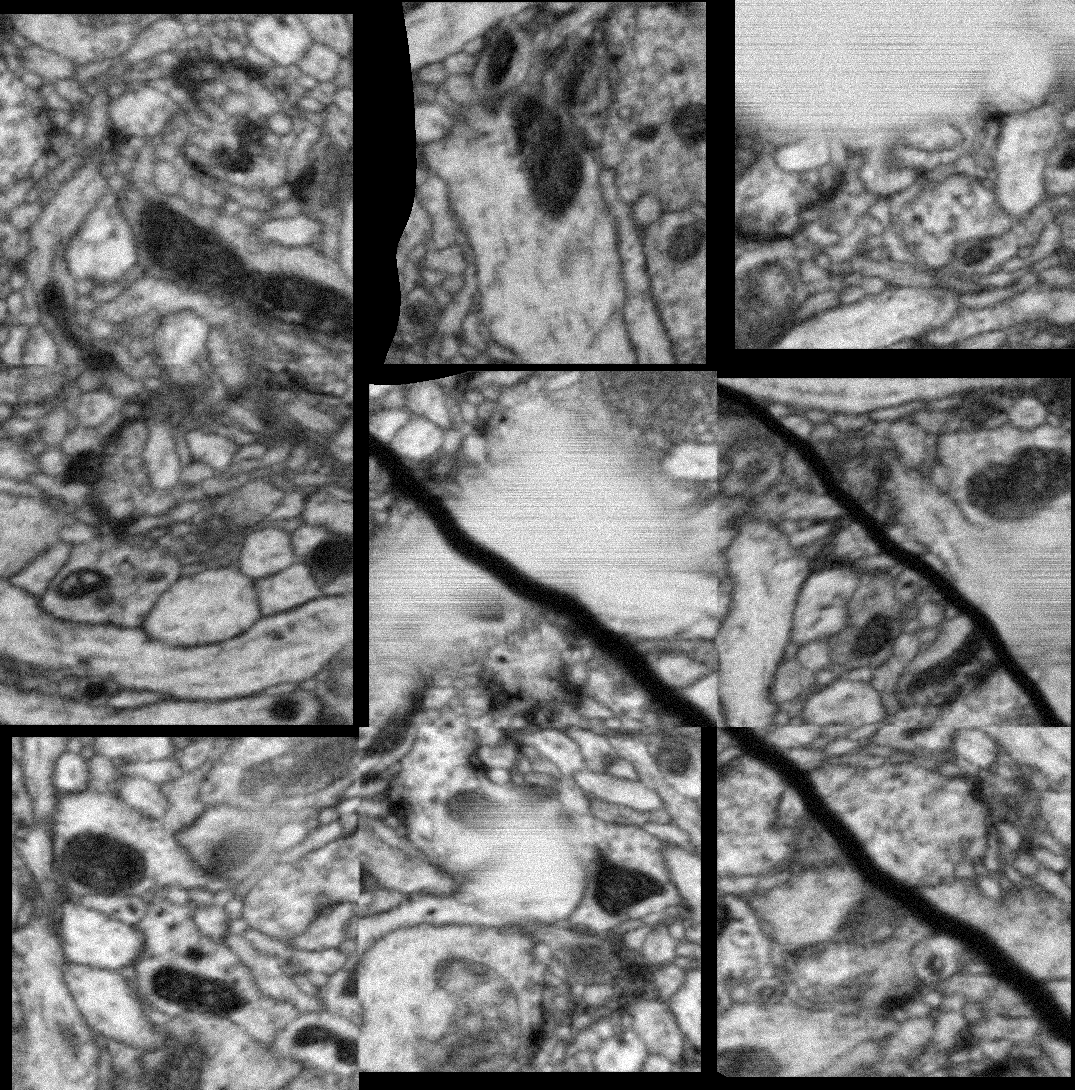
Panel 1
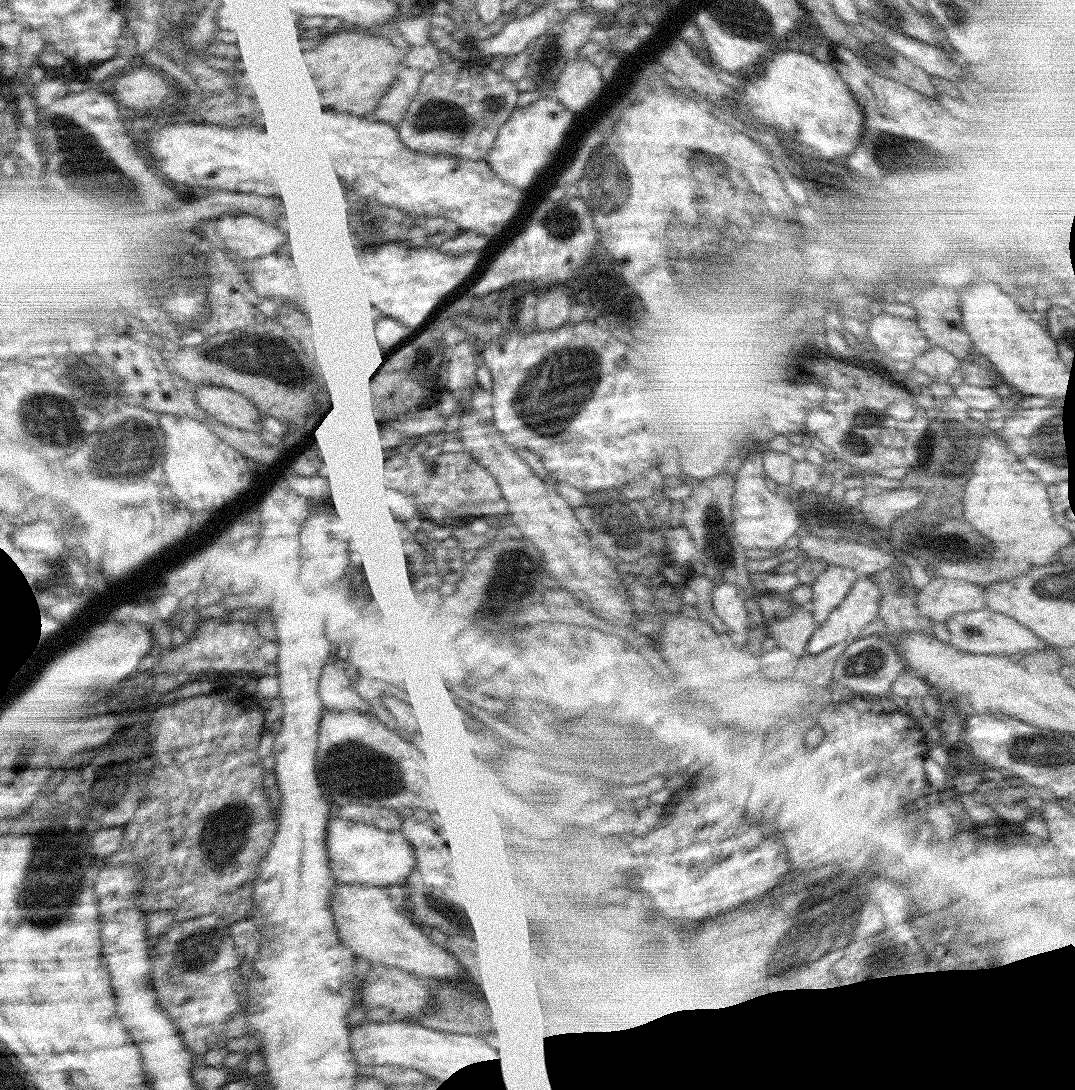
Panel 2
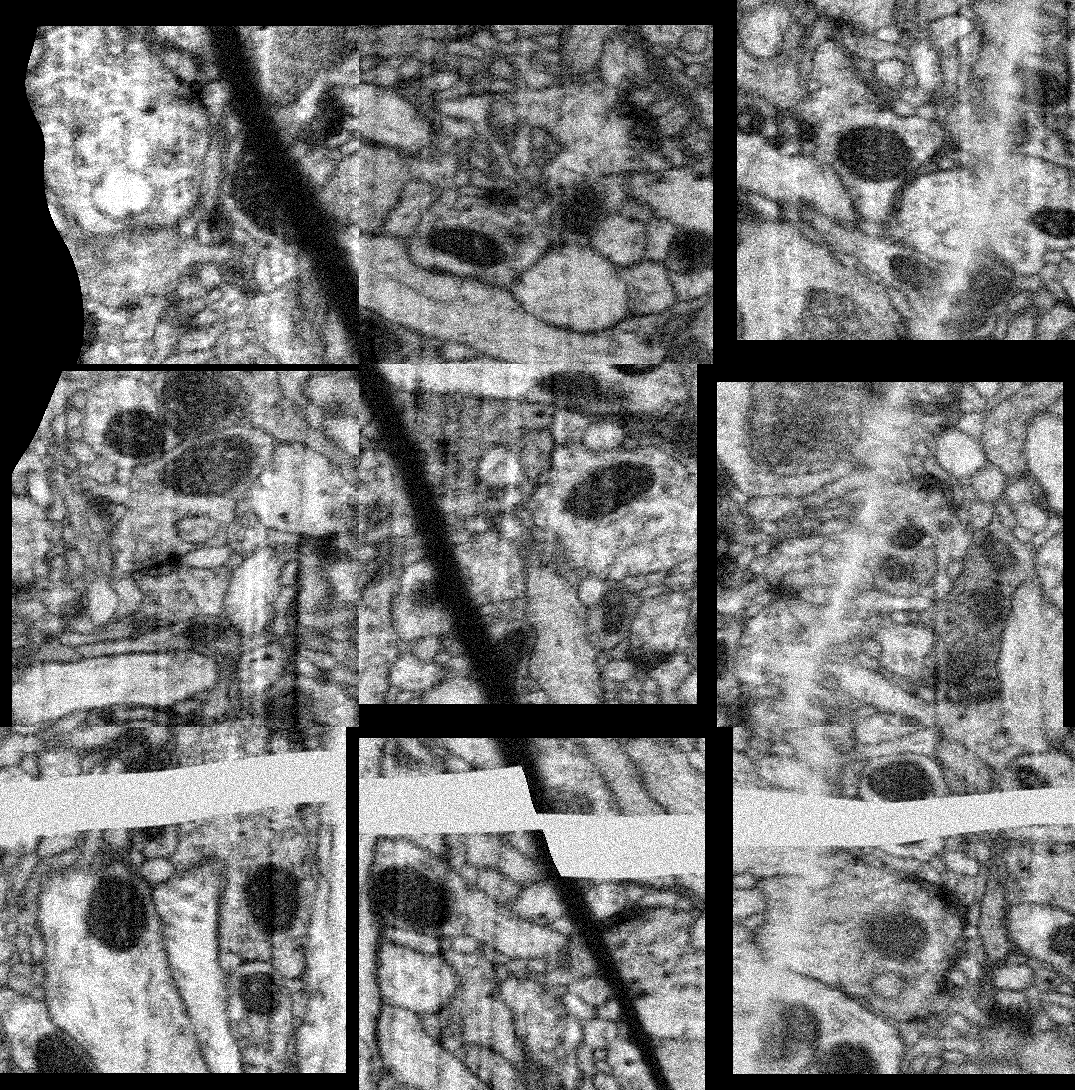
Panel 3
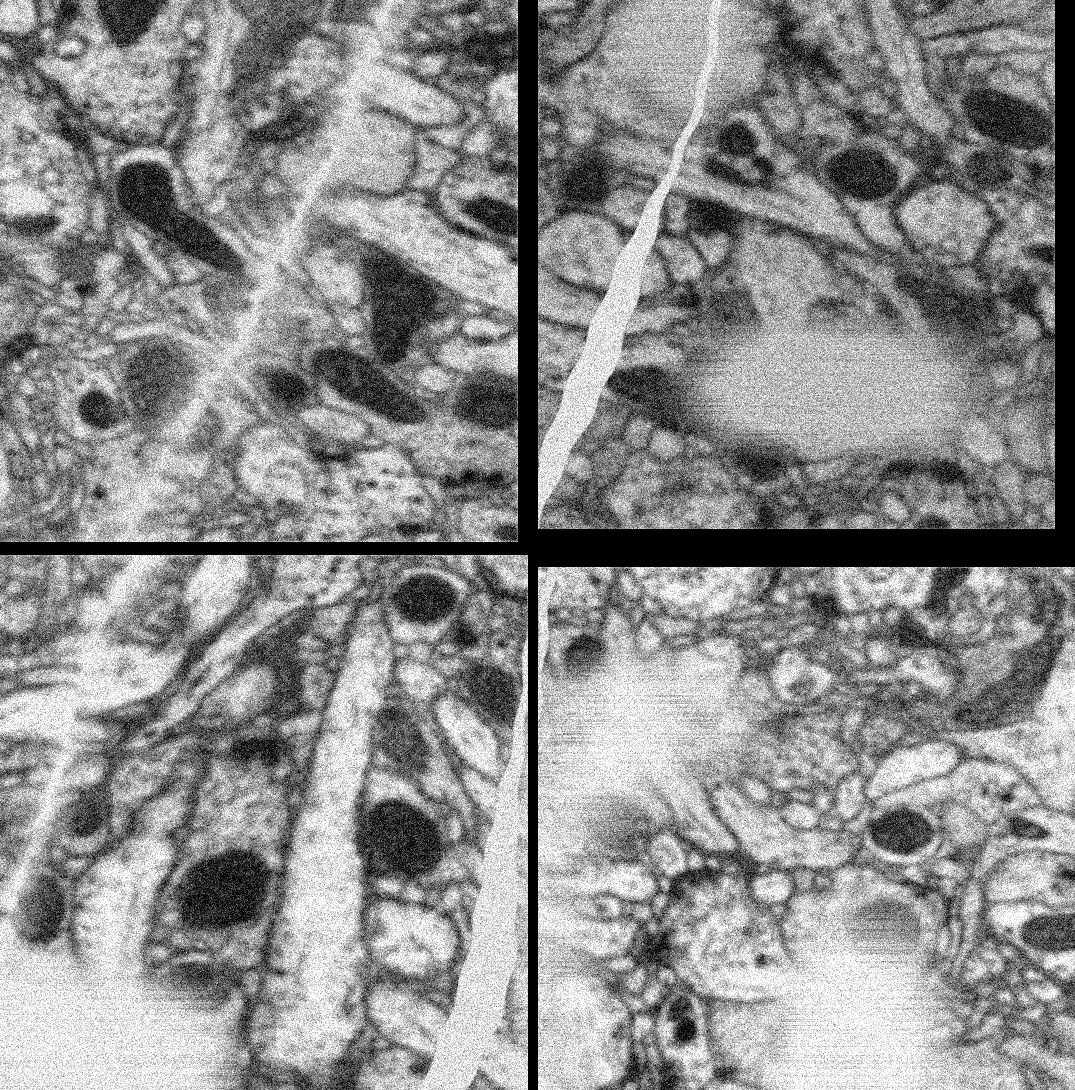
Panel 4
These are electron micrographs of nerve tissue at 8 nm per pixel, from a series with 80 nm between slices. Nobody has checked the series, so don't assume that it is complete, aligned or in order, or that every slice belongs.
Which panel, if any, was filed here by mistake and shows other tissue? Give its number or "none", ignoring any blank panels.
none

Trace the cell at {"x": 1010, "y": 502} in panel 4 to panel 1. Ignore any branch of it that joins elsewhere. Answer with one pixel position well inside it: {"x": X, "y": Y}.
{"x": 322, "y": 63}

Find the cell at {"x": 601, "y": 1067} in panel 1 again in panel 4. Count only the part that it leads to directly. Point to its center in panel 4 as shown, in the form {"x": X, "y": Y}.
{"x": 979, "y": 439}

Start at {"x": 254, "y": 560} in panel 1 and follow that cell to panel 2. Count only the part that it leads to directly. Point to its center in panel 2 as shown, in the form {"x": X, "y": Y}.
{"x": 582, "y": 88}

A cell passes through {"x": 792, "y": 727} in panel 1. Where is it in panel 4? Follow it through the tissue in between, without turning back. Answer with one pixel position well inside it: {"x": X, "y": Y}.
{"x": 802, "y": 816}

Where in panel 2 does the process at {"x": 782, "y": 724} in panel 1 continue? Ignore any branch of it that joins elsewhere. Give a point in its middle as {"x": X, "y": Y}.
{"x": 338, "y": 693}

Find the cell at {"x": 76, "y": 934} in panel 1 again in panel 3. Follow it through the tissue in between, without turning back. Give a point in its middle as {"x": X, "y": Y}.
{"x": 425, "y": 985}

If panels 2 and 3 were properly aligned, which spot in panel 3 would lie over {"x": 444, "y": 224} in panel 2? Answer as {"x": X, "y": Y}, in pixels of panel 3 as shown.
{"x": 459, "y": 343}

